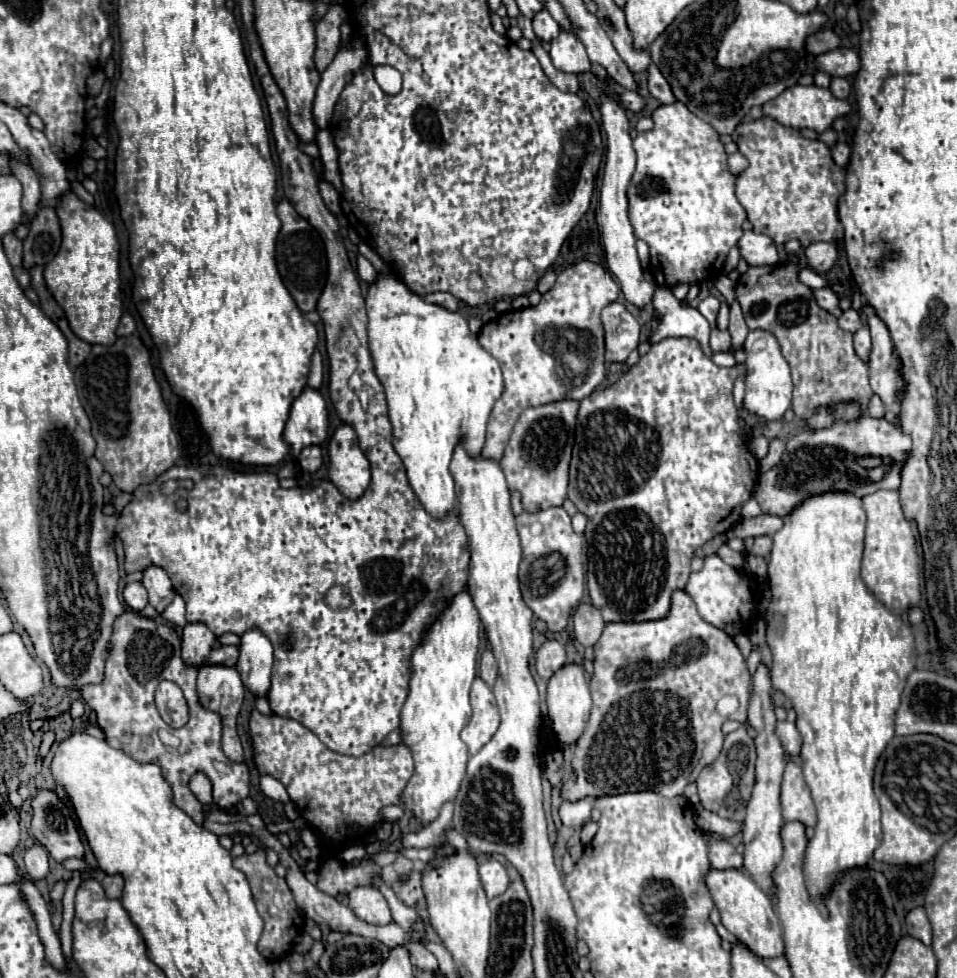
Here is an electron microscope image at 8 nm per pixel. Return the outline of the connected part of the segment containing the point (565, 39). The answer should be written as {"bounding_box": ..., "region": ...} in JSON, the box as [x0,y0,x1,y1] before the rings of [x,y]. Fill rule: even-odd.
{"bounding_box":[549,29,591,73],"region":[[[565,29],[551,41],[549,55],[553,65],[565,73],[585,73],[591,67],[583,41]]]}

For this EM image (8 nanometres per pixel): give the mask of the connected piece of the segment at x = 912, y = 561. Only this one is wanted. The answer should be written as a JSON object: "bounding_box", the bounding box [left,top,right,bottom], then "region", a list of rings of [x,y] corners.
{"bounding_box":[863,491,921,615],"region":[[[875,491],[863,497],[867,513],[863,581],[871,593],[895,615],[907,613],[921,601],[921,569],[915,539],[915,523],[905,519],[897,491]]]}

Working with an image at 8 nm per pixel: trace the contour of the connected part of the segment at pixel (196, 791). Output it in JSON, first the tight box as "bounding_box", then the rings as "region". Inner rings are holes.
{"bounding_box":[191,773,211,803],"region":[[[195,773],[191,777],[191,791],[201,803],[211,803],[211,783],[205,773]]]}

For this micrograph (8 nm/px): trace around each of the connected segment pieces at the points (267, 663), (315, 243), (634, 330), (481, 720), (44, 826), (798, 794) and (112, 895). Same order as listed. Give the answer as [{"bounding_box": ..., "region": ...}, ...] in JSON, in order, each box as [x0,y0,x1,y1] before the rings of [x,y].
[{"bounding_box":[237,629,273,695],"region":[[[247,629],[241,635],[241,655],[237,671],[243,685],[255,695],[265,695],[269,691],[269,675],[273,667],[273,645],[259,629]]]},{"bounding_box":[277,199,327,313],"region":[[[287,199],[277,203],[277,215],[281,219],[281,231],[279,231],[279,239],[277,239],[279,273],[283,277],[285,287],[293,295],[297,307],[303,313],[315,311],[317,299],[325,287],[325,277],[327,277],[327,259],[325,259],[323,241],[321,241],[319,233],[305,219],[301,219],[301,215],[297,215],[297,211],[293,209],[293,205]]]},{"bounding_box":[601,301,639,363],"region":[[[613,301],[601,311],[601,321],[605,327],[607,363],[623,363],[633,349],[639,345],[639,323],[625,309],[623,303]]]},{"bounding_box":[461,677,499,753],"region":[[[477,677],[471,687],[471,707],[473,715],[467,727],[461,731],[463,743],[469,747],[469,753],[477,753],[497,731],[499,711],[493,691]]]},{"bounding_box":[31,791,83,863],"region":[[[39,791],[31,801],[33,821],[31,831],[35,839],[49,851],[49,855],[63,863],[69,857],[83,857],[83,843],[75,827],[73,809],[61,801],[53,791]]]},{"bounding_box":[781,763,817,827],"region":[[[787,763],[781,783],[781,809],[785,821],[801,821],[805,827],[815,827],[817,815],[811,809],[811,793],[803,779],[803,769],[797,763]]]},{"bounding_box":[101,875,123,899],"region":[[[105,875],[101,885],[103,885],[105,895],[109,899],[121,899],[121,895],[123,895],[123,879],[121,879],[121,875]]]}]

